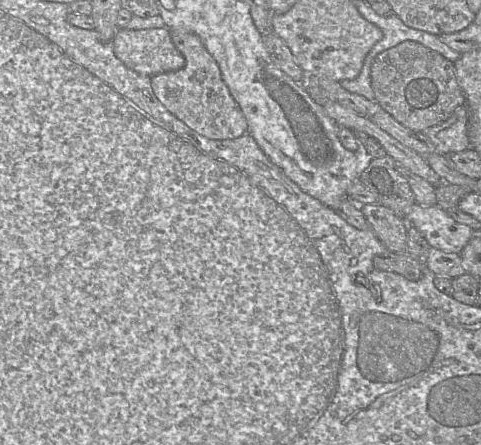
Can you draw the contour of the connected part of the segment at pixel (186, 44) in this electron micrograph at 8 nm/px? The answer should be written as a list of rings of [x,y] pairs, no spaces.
[[[169,29],[173,44],[185,58],[185,65],[176,71],[151,77],[151,86],[158,100],[178,119],[199,135],[213,140],[235,139],[248,133],[247,119],[225,84],[219,65],[201,39],[186,29]]]

